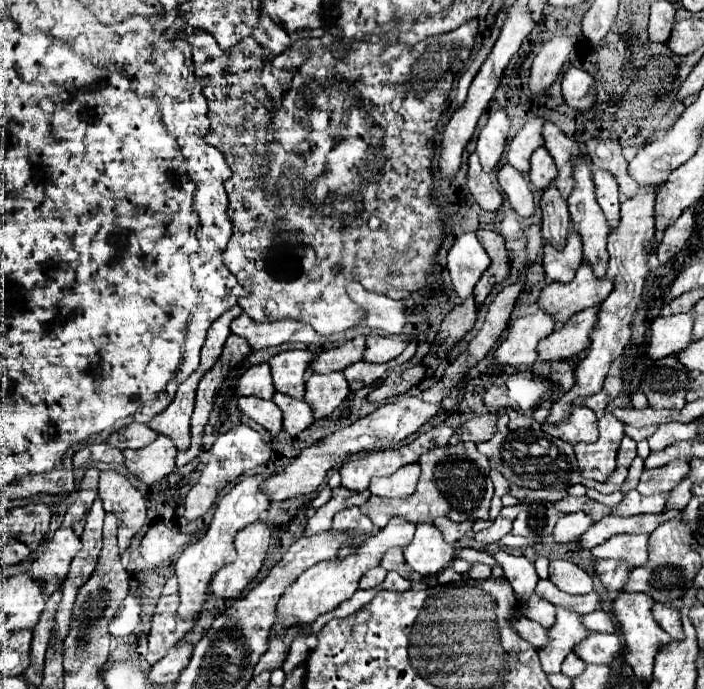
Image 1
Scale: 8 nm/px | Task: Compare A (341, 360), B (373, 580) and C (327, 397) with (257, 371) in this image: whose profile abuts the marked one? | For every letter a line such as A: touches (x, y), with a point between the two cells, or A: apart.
A: apart
B: apart
C: apart

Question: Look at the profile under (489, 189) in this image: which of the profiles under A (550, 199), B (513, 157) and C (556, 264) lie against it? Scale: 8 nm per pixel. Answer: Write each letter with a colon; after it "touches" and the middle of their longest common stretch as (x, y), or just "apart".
A: apart
B: apart
C: apart

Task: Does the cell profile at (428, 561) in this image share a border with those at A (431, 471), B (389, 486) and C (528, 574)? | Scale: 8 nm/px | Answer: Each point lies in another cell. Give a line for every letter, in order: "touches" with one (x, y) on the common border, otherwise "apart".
A: touches (424, 522)
B: apart
C: apart

